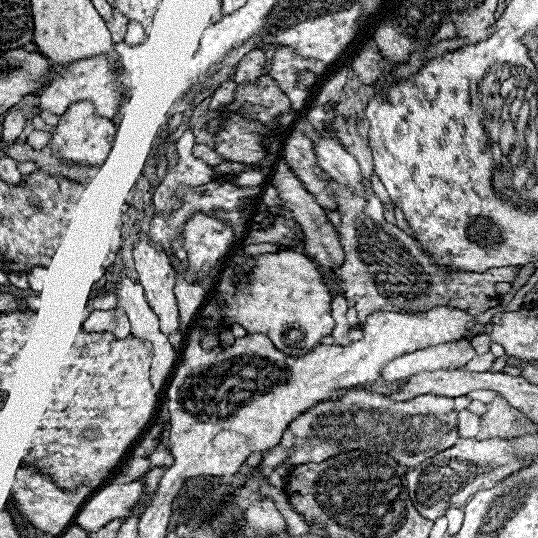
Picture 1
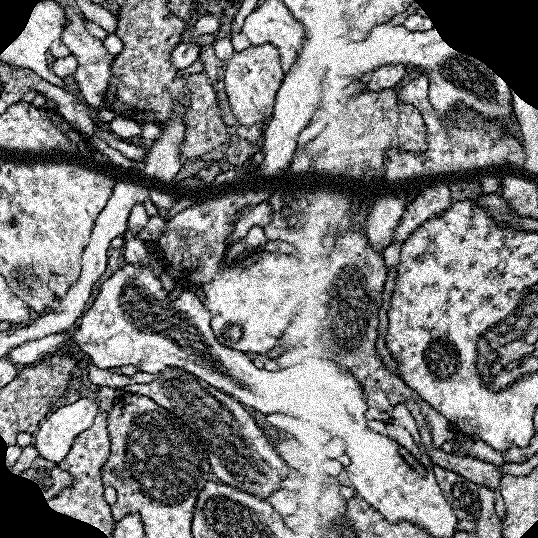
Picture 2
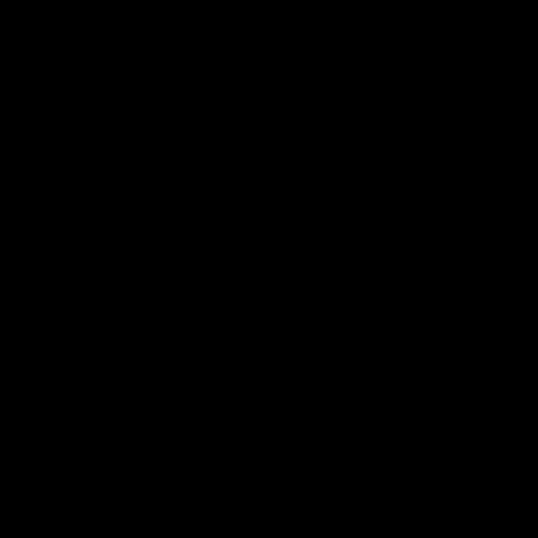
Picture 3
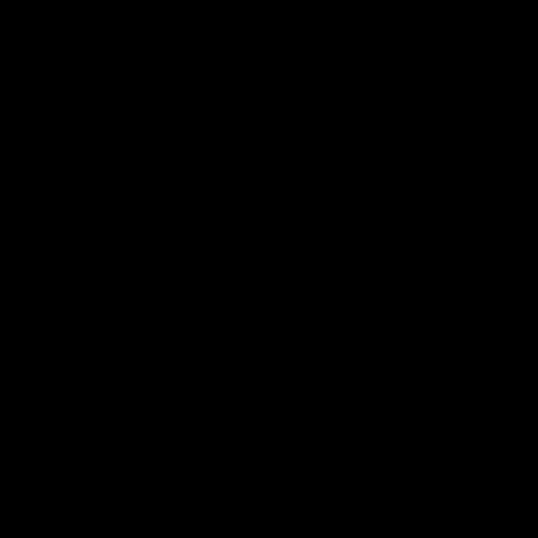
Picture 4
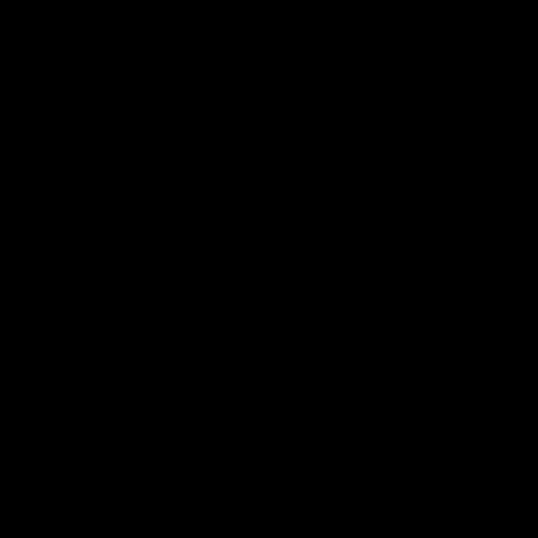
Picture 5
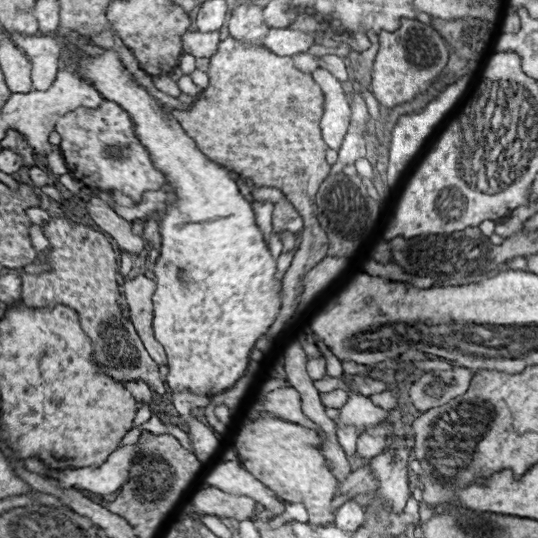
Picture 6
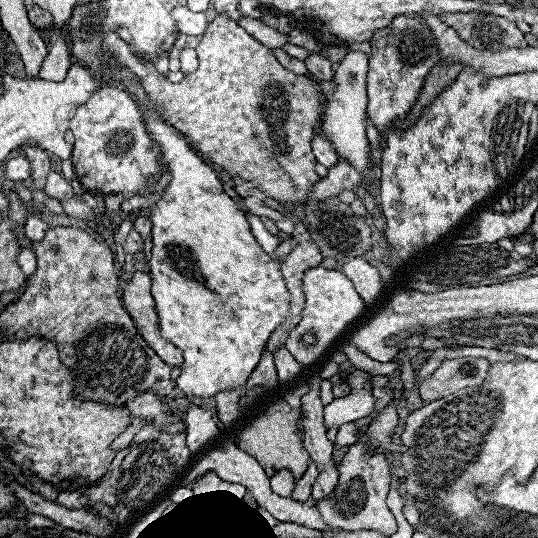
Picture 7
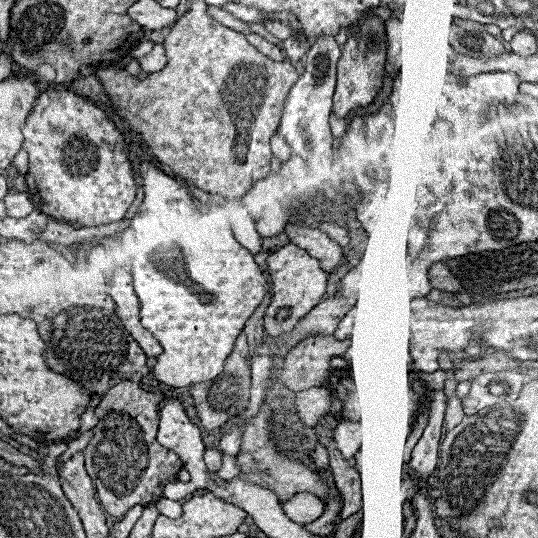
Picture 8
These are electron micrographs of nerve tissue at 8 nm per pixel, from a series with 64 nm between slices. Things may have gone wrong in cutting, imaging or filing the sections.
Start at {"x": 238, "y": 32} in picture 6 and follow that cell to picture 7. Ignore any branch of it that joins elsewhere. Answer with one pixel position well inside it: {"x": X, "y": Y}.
{"x": 226, "y": 2}

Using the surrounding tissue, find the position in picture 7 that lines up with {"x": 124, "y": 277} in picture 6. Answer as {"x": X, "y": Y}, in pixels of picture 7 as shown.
{"x": 120, "y": 280}

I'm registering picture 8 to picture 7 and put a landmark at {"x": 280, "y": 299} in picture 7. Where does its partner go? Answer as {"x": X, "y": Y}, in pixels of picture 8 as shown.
{"x": 254, "y": 284}

